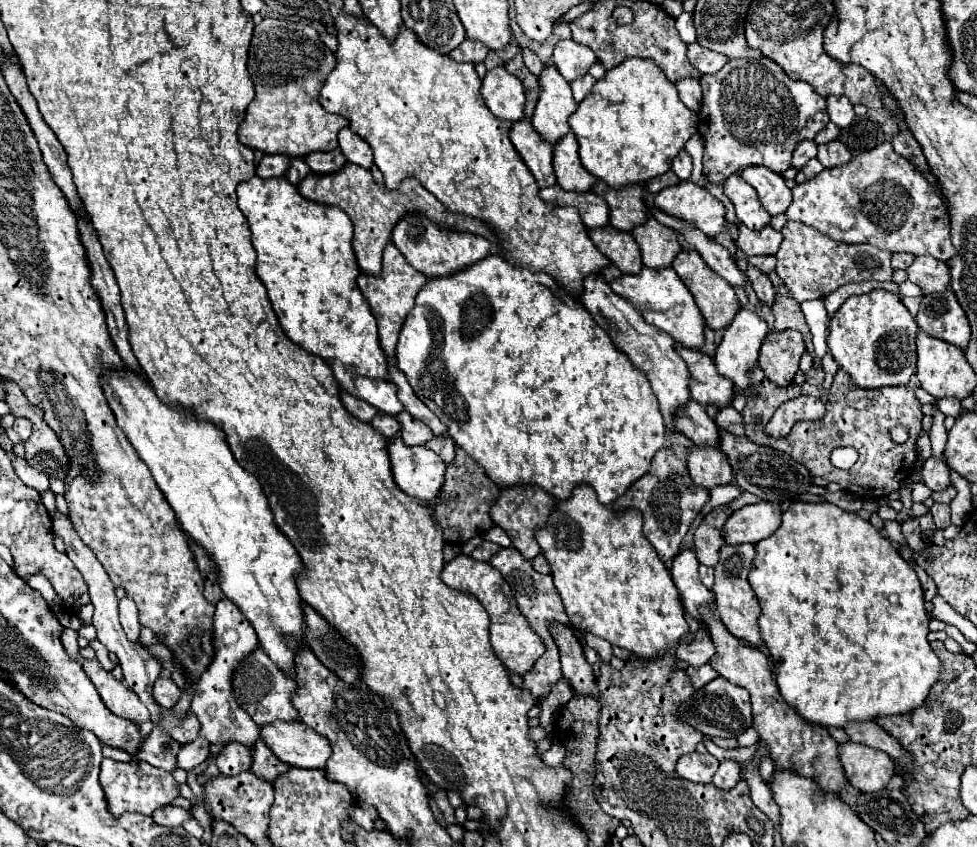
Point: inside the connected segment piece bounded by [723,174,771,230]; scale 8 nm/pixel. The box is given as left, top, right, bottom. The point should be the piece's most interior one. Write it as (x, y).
(748, 208)

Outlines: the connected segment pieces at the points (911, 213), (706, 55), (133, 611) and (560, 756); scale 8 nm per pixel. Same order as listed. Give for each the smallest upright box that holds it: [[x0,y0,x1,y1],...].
[[787,142,957,262],[687,42,727,74],[119,598,141,642],[542,742,565,767]]

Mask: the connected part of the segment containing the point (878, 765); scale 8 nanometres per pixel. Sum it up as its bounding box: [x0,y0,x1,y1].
[839,742,897,792]

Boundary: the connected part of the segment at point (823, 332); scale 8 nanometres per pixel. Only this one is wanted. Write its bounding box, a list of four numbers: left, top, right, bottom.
[801,300,829,358]

